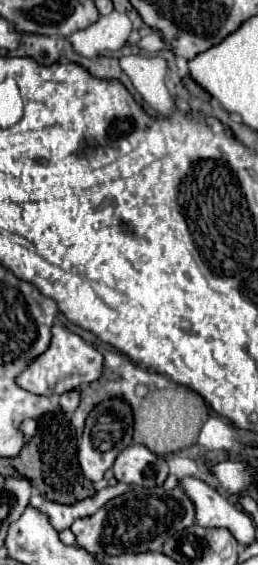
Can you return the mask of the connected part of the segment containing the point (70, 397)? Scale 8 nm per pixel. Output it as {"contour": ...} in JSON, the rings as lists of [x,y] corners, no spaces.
{"contour":[[[71,389],[71,391],[65,391],[61,395],[61,411],[65,413],[73,413],[79,405],[79,391],[77,389]]]}

